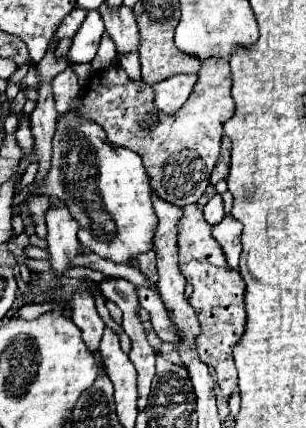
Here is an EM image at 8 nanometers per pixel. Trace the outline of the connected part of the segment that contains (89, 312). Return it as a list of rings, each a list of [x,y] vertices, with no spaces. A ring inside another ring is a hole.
[[[74,292],[72,300],[72,322],[82,330],[82,340],[86,348],[92,348],[96,356],[100,354],[100,336],[104,334],[104,322],[96,312],[94,298],[86,292]]]

